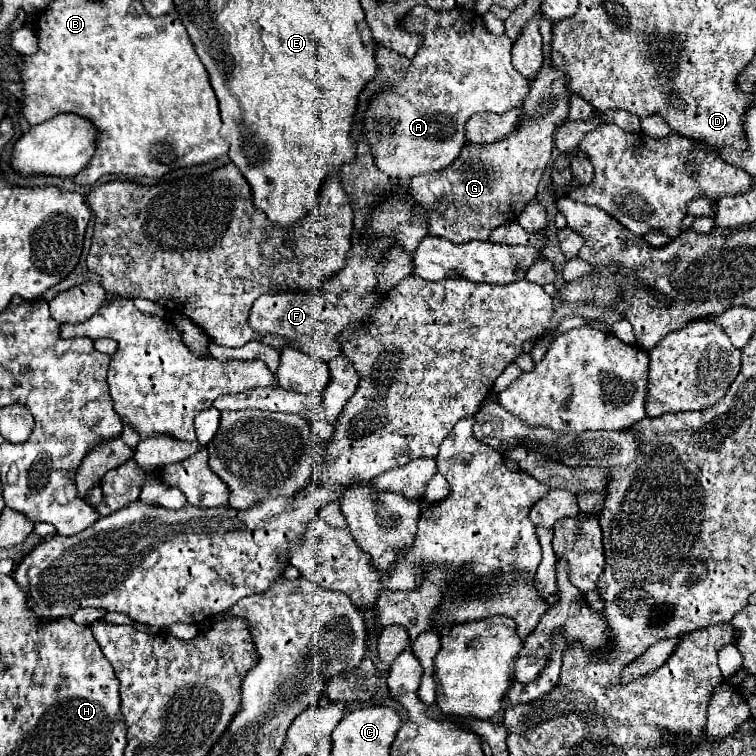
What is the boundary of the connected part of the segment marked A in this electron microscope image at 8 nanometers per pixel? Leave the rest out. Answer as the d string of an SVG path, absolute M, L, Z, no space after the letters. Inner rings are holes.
M414 7L406 15L404 25L410 31L422 33L424 45L412 59L406 77L370 103L364 115L364 133L370 141L376 167L382 173L398 179L412 179L416 175L446 169L460 155L460 149L466 143L464 123L468 121L468 117L480 111L504 113L512 107L518 107L528 95L530 81L526 77L520 77L520 73L516 73L510 63L512 39L508 39L506 35L492 35L484 25L482 15L476 11L468 11L462 7L450 11Z

